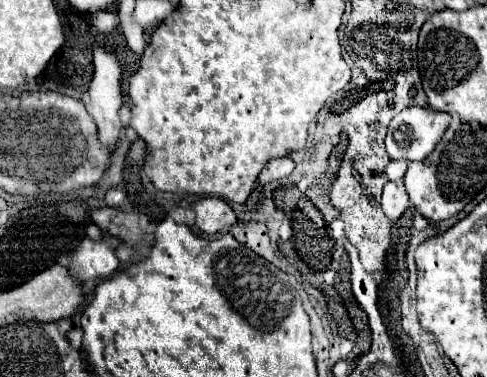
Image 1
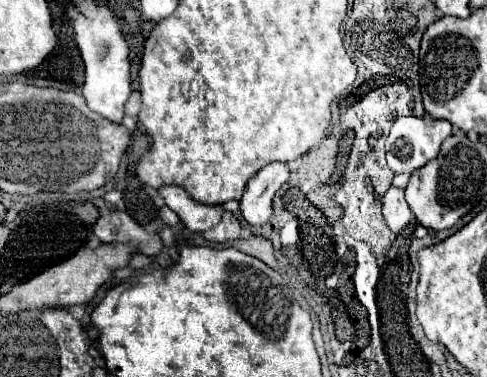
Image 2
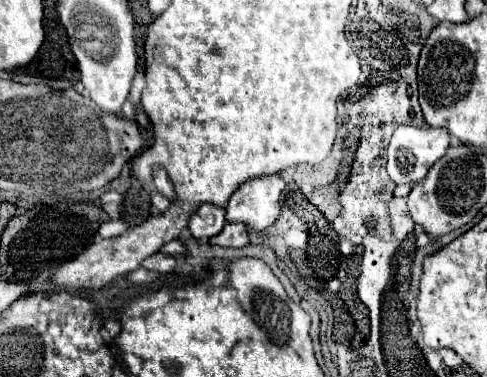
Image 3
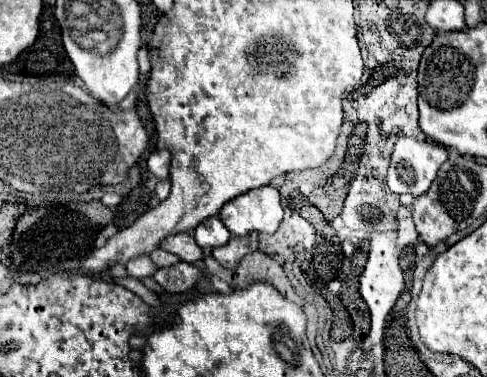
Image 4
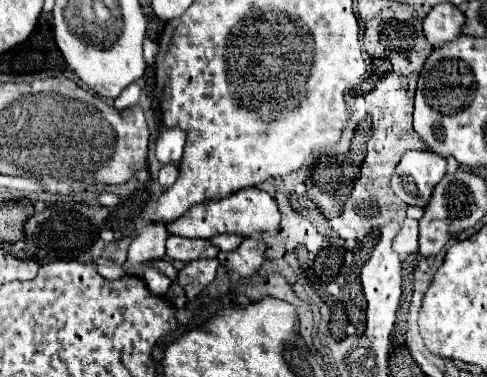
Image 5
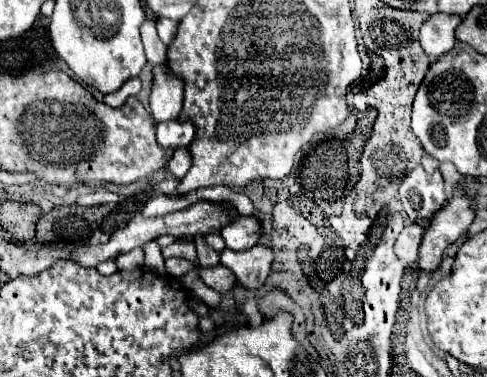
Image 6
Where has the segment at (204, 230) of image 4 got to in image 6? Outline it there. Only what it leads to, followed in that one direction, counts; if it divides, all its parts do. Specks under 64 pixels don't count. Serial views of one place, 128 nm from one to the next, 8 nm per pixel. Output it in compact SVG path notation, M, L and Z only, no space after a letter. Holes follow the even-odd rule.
M240 216L236 222L222 228L222 238L230 250L248 250L260 238L260 222L254 216Z

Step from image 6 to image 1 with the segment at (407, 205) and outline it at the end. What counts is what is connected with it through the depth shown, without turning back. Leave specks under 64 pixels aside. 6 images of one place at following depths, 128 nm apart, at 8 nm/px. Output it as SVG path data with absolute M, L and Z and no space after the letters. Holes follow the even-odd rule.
M410 106L394 116L386 134L390 158L424 160L450 124L450 114L426 106Z

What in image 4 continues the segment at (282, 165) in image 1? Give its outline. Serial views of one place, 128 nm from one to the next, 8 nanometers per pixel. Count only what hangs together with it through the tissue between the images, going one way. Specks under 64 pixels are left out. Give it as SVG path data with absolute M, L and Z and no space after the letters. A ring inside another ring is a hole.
M270 184L232 198L220 210L220 220L236 236L244 236L248 232L274 234L282 216L280 192Z

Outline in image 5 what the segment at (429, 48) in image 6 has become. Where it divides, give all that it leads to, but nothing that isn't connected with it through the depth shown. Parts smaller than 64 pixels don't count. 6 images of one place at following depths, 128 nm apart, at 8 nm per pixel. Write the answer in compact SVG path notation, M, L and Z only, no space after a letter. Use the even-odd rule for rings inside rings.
M438 4L424 18L424 36L434 46L456 40L462 34L464 20L464 14L454 4Z

